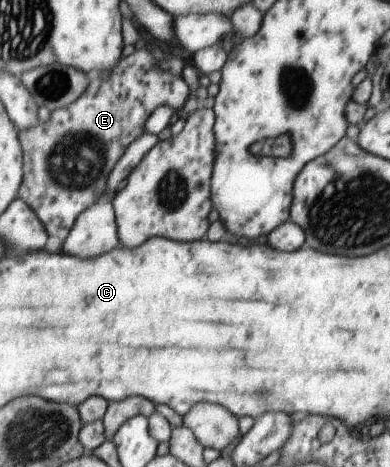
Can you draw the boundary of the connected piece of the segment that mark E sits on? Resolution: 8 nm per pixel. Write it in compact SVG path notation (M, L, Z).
M146 49L130 51L130 55L121 59L110 73L107 80L94 79L86 92L70 106L52 111L46 122L21 131L25 151L25 181L22 182L19 197L37 211L38 218L49 231L50 239L60 240L62 244L72 232L78 217L106 195L110 174L125 156L130 144L146 133L146 118L150 112L158 106L178 110L188 98L188 86L182 77L158 70L156 58L152 58Z

